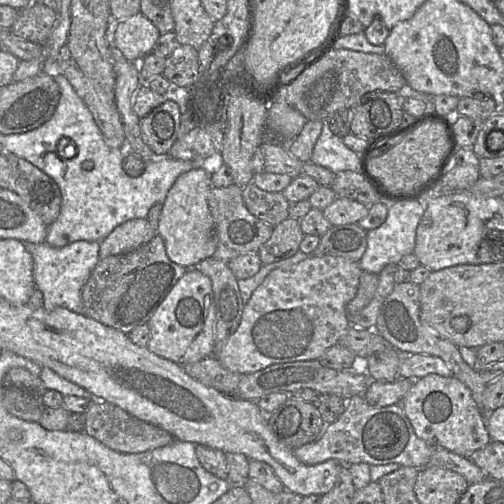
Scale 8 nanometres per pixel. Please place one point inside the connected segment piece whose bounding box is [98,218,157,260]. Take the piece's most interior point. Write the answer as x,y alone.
130,235

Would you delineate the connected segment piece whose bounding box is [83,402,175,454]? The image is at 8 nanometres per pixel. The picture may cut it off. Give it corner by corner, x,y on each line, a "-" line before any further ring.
95,402
85,413
84,431
108,448
126,454
136,454
154,450
171,444
175,438
155,425
143,422
120,407
107,402

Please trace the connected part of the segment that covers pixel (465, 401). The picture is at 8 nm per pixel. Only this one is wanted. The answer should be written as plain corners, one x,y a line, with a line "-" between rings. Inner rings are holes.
430,374
413,381
409,392
401,402
401,406
416,435
435,449
445,449
469,458
492,441
487,428
486,414
475,402
470,389
453,375
443,377

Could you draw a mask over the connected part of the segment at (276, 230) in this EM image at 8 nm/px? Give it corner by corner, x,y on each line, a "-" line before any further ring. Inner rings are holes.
286,218
273,227
270,238
260,246
258,254
262,264
270,264
293,256
299,250
303,237
300,220

